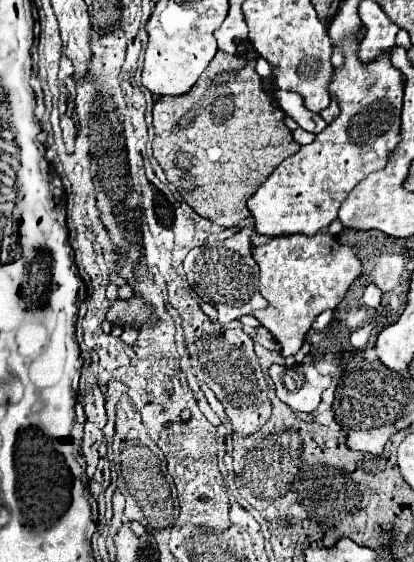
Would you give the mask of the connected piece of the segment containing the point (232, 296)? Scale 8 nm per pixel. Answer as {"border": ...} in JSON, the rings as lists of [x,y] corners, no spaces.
{"border":[[[243,227],[225,241],[191,249],[183,261],[191,289],[205,303],[211,303],[219,311],[221,323],[229,323],[243,315],[253,314],[261,309],[261,305],[267,305],[267,301],[259,293],[259,267],[251,255],[251,233],[253,227]]]}

